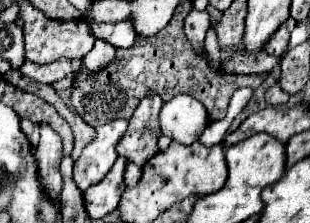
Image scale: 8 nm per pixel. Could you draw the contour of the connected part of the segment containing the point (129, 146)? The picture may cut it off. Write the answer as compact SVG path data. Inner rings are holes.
M148 94L142 98L138 108L130 118L130 126L118 144L118 154L130 158L130 162L144 166L154 154L158 154L158 114L162 108L162 98L158 94Z

